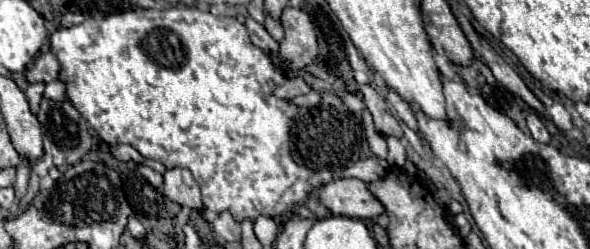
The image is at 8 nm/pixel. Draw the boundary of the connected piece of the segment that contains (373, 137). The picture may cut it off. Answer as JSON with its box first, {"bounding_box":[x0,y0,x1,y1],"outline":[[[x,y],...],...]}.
{"bounding_box":[364,109,388,157],"outline":[[[364,109],[364,125],[366,125],[366,139],[368,139],[368,143],[370,143],[372,153],[374,153],[376,157],[386,157],[386,151],[388,151],[386,139],[384,139],[380,133],[374,131],[372,117],[370,117],[370,113],[368,113],[366,109]]]}

